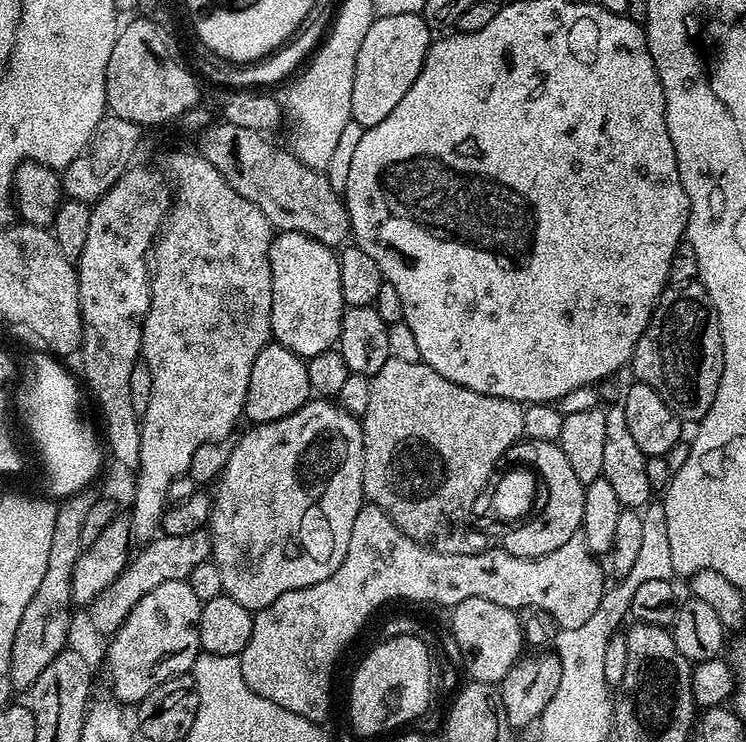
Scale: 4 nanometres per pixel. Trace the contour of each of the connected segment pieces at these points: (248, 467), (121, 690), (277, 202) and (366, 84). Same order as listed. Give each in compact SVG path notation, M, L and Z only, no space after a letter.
M312 398L302 405L294 414L286 414L286 418L278 418L274 422L257 424L249 427L244 437L236 440L234 450L230 454L230 462L226 462L223 474L215 485L216 492L212 496L212 533L211 559L216 561L218 574L222 574L223 595L234 598L242 606L250 610L259 610L270 606L274 598L282 598L286 590L298 590L306 586L314 586L322 582L322 578L330 578L338 566L342 566L342 558L346 558L346 550L350 546L350 530L354 530L354 518L358 518L358 510L366 503L364 483L362 482L362 462L364 461L364 429L361 421L341 408L339 403L328 398Z
M185 580L164 582L135 604L123 626L111 637L106 656L115 699L138 704L162 682L191 671L201 651L198 622L202 604Z
M213 122L198 138L200 155L226 178L233 190L246 198L246 202L254 202L254 206L266 214L277 233L306 234L331 249L349 239L348 207L341 193L332 189L323 171L306 166L287 147L279 148L274 141L267 140L265 133L246 126Z
M421 13L377 15L370 26L362 47L358 49L358 62L354 66L354 91L350 93L352 124L363 130L378 126L406 98L406 90L414 86L414 78L422 70L422 62L434 39Z

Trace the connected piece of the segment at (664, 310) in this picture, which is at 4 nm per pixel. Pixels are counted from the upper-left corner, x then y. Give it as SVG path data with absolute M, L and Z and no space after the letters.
M693 282L679 286L669 286L664 289L656 307L652 309L652 317L642 334L638 338L638 346L634 346L634 354L630 361L630 369L637 381L649 384L660 397L670 406L674 415L681 421L699 422L714 406L714 394L718 394L718 382L722 378L724 369L724 347L722 334L718 326L718 314L712 305L712 299L706 294L703 284Z

